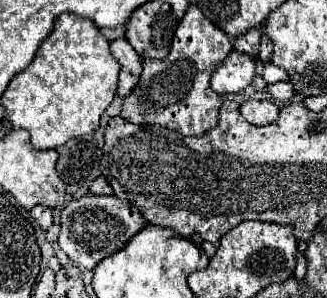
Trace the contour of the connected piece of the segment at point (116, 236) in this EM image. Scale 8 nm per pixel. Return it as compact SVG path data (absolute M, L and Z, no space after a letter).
M86 194L80 200L70 202L60 214L60 234L58 246L68 254L68 258L80 268L92 270L102 258L120 250L132 234L146 226L142 214L134 210L128 202L118 200L116 196L94 196Z

